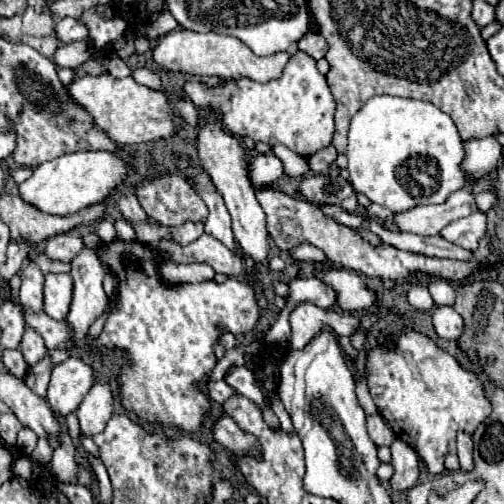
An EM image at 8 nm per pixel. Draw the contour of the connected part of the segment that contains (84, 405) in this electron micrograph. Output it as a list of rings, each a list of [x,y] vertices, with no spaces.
[[[105,382],[93,384],[89,394],[77,408],[81,434],[87,438],[93,438],[95,434],[103,432],[113,414],[113,404],[115,404],[113,388]]]

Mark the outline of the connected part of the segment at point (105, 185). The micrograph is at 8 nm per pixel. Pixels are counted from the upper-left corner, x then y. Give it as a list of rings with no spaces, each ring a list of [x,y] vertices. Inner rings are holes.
[[[73,152],[37,166],[33,176],[19,184],[19,196],[45,214],[69,216],[101,202],[117,184],[123,182],[127,172],[129,166],[115,152]]]

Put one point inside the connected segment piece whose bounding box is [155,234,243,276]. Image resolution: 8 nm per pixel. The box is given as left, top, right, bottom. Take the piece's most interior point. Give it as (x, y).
(222, 259)

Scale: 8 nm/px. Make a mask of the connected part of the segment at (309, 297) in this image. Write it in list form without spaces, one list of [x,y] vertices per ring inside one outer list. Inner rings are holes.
[[[307,276],[307,278],[295,278],[289,282],[289,298],[287,298],[287,308],[293,310],[295,306],[309,302],[315,304],[323,310],[331,308],[335,304],[335,296],[333,296],[333,288],[329,288],[327,284],[323,284],[321,280],[317,280],[315,276]]]

